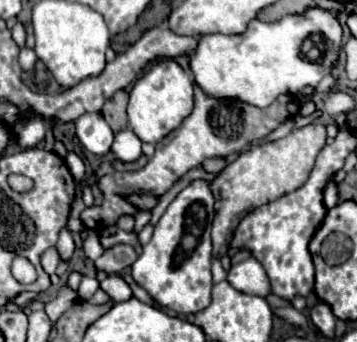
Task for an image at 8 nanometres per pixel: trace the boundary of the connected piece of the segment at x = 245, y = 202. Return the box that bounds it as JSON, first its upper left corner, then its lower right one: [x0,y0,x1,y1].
[210,124,326,256]

